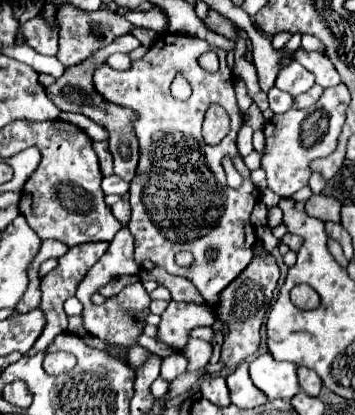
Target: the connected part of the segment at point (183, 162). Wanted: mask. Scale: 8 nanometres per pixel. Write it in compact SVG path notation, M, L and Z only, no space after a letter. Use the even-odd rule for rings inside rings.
M161 34L143 58L131 62L129 70L113 70L107 64L99 64L93 72L93 86L103 100L133 108L137 114L133 132L139 140L141 156L129 188L131 220L127 224L135 238L135 262L141 268L151 264L191 280L205 302L215 306L219 292L251 262L257 238L249 216L259 200L259 190L249 180L249 168L235 148L241 118L235 102L233 76L225 62L227 52L219 50L221 66L219 72L211 74L197 64L197 58L207 50L211 46L197 36ZM177 74L193 88L193 94L185 102L175 100L169 90ZM209 104L223 106L231 120L229 134L215 146L209 146L201 136L201 124ZM225 156L231 156L233 166L243 176L243 184L237 190L225 182ZM179 250L193 252L195 264L191 268L179 268L173 262ZM207 250L215 250L217 256L207 260Z

